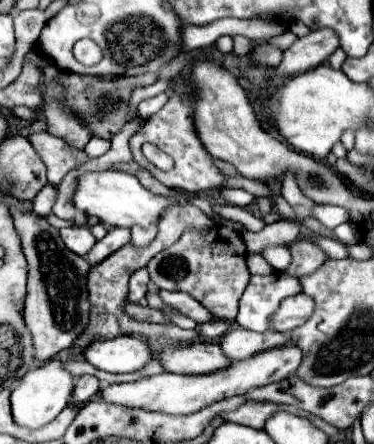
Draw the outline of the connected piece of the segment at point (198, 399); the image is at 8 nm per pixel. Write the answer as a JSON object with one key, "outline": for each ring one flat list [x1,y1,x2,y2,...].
{"outline":[[280,346,280,348,258,352,250,358,232,362,230,366,220,368,218,372,210,372,204,376,184,376,184,374,162,372,158,376,142,378,142,380,128,382,128,384,106,384,100,390,100,398,114,402,114,404,128,406,128,408,160,410,160,412,168,412,168,414,190,414,190,412,196,412,198,408,204,408,212,402,218,402,218,400,230,398,230,396,242,396,242,394,250,392,252,388,280,382,280,380,288,378,290,374,294,374,296,368,300,366,300,362,302,362,300,348]]}

